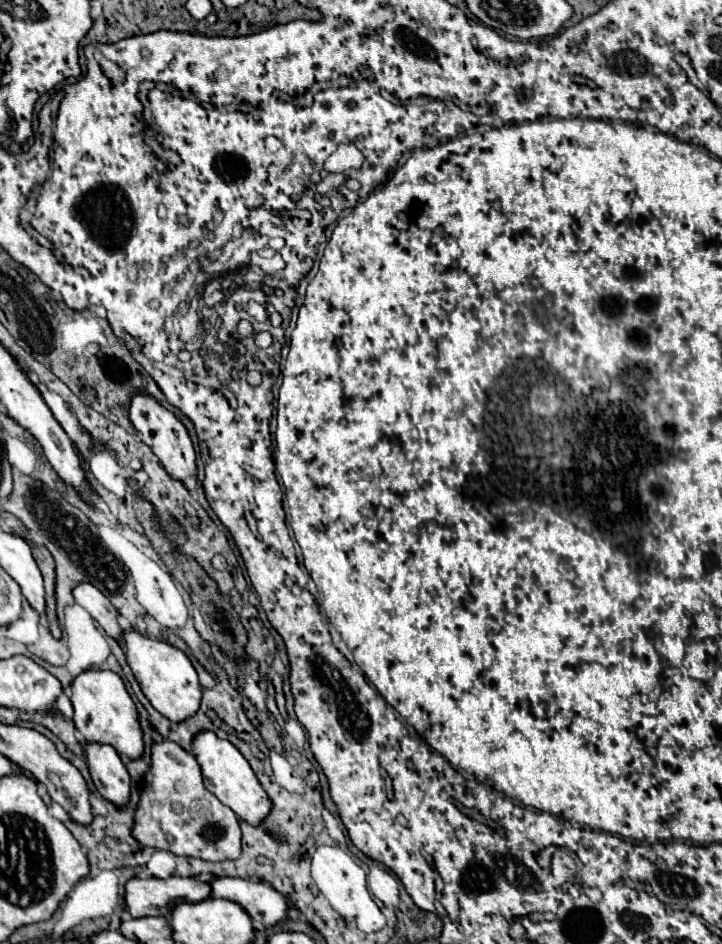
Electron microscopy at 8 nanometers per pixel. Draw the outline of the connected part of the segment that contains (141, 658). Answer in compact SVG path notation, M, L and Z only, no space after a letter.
M138 630L124 632L122 644L124 644L128 666L136 676L136 682L140 684L144 696L160 714L164 714L172 722L182 722L184 718L192 716L200 708L202 688L198 684L198 674L190 658L180 648L162 642L158 638L150 638L148 634L142 634Z

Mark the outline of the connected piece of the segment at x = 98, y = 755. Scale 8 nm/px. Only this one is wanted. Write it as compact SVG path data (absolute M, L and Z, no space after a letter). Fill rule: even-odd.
M86 742L84 756L96 790L112 804L124 806L130 798L130 776L120 754L112 746Z

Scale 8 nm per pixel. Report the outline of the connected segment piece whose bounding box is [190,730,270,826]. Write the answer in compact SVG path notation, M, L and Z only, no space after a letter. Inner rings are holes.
M202 730L198 732L194 738L192 738L192 754L196 758L196 762L200 764L202 768L202 776L204 776L204 786L226 806L230 806L238 818L244 818L248 820L250 824L258 824L262 822L268 812L270 812L270 800L266 796L266 792L262 790L256 774L252 772L248 760L240 754L240 750L224 740L224 738L218 738L212 730Z

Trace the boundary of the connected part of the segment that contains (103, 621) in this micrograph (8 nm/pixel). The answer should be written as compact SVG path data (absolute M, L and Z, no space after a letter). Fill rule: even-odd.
M78 582L72 588L72 596L82 608L90 612L90 616L106 630L108 636L120 642L122 628L116 622L116 608L110 604L110 600L100 590L96 590L96 586L92 586L90 582Z

